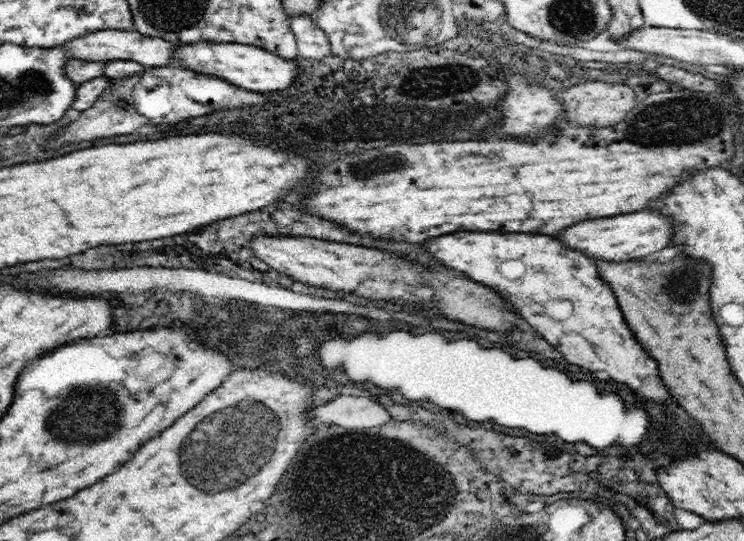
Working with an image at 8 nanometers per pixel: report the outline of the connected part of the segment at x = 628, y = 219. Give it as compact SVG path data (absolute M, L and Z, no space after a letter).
M644 210L636 214L622 214L614 218L596 218L588 222L578 222L562 232L560 240L570 246L582 250L586 256L604 258L612 262L642 259L651 252L658 252L670 246L672 242L672 221L662 214Z

